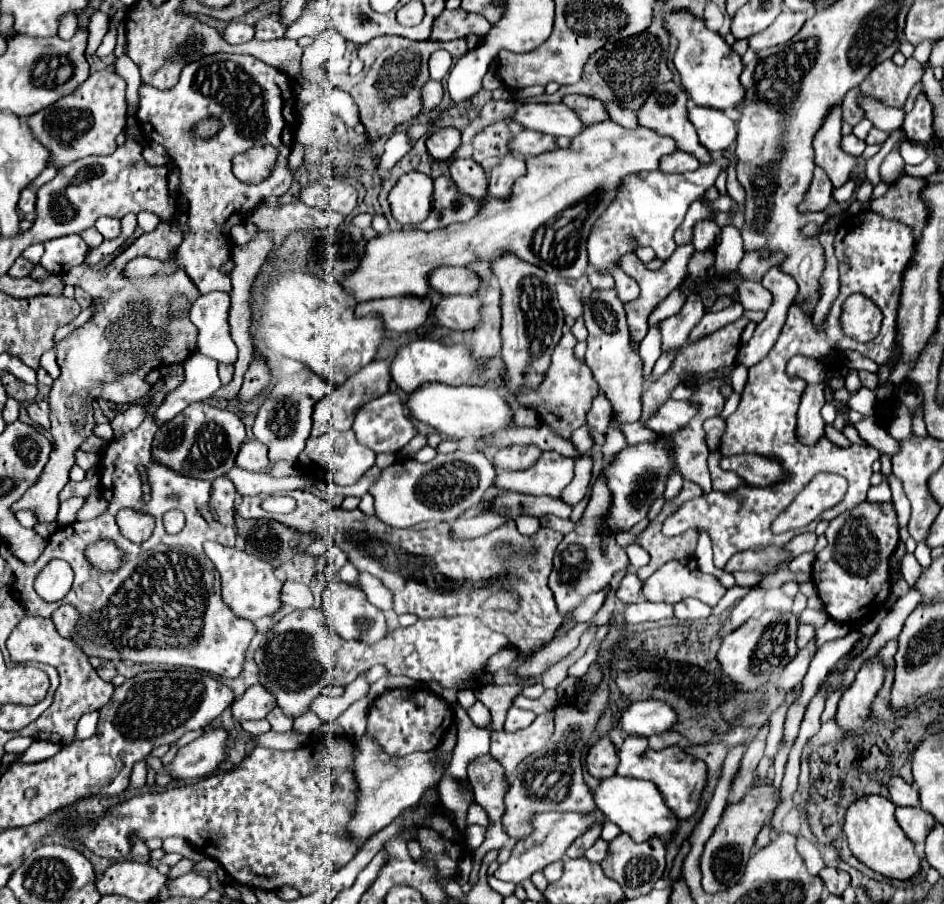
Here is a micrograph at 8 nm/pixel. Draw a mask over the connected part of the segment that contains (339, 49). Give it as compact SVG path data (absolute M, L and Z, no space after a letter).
M329 26L321 36L317 36L309 46L305 46L301 74L309 76L311 84L325 86L327 72L323 70L323 64L327 62L327 58L341 58L343 54L345 54L345 38L341 36L341 32Z

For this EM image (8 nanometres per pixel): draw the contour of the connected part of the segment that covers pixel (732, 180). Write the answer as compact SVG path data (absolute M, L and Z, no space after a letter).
M729 168L729 172L727 172L727 192L733 200L743 204L743 188L741 188L737 176L735 176L735 168Z

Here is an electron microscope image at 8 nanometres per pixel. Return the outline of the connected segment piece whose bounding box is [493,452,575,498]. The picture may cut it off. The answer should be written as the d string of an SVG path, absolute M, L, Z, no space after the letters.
M543 452L539 462L525 472L499 472L493 486L497 490L559 498L563 488L573 480L573 466L573 458L557 452Z

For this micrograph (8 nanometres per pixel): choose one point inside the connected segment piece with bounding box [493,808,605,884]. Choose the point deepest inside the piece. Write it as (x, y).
(533, 854)

